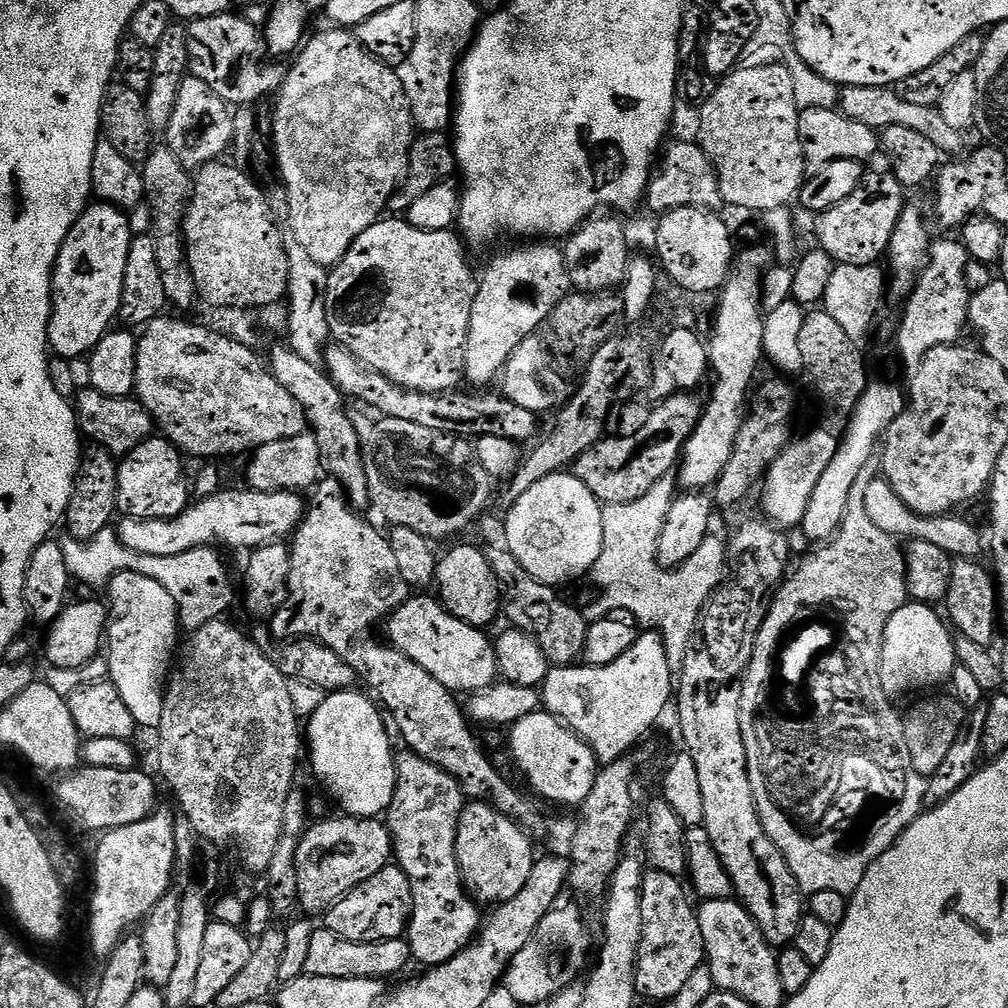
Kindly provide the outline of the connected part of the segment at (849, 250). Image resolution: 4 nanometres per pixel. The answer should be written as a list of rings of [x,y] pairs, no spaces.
[[[883,170],[877,176],[869,175],[864,183],[838,206],[819,213],[816,220],[815,243],[837,264],[870,266],[885,259],[890,238],[898,226],[898,218],[906,203],[906,190],[891,171]]]

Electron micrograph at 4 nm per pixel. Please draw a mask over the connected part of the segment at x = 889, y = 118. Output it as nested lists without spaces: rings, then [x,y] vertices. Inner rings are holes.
[[[844,86],[839,89],[838,110],[846,118],[854,122],[862,122],[862,126],[870,126],[877,130],[883,130],[890,126],[906,126],[909,130],[923,134],[927,140],[938,146],[941,154],[956,152],[964,144],[964,136],[958,129],[954,129],[942,118],[940,109],[930,106],[917,106],[898,98],[895,87],[889,86]]]

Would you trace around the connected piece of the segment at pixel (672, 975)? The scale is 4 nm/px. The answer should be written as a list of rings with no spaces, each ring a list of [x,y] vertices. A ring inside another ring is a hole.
[[[655,870],[645,871],[642,882],[642,932],[640,947],[636,949],[636,995],[648,1000],[671,1001],[690,982],[690,974],[698,970],[705,963],[702,930],[698,926],[697,909],[692,908],[688,901],[690,892],[687,887],[680,885],[681,877]]]

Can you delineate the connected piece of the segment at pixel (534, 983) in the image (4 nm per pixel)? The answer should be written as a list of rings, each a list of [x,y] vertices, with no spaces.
[[[557,906],[546,914],[546,918],[542,918],[542,922],[538,922],[529,944],[522,946],[522,950],[514,954],[514,958],[508,963],[508,969],[504,971],[502,988],[505,988],[520,1004],[547,1005],[548,1001],[554,999],[562,990],[566,990],[566,986],[570,986],[579,977],[576,975],[583,970],[584,963],[588,960],[588,951],[591,948],[592,932],[588,929],[583,914],[576,908]]]

